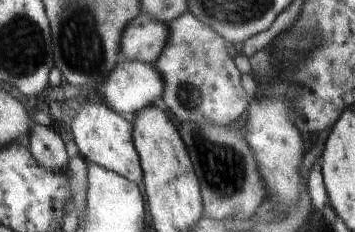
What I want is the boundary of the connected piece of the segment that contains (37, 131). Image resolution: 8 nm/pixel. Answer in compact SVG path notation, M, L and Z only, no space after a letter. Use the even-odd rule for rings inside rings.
M33 124L28 143L36 159L48 169L56 171L67 169L70 157L65 140L51 126Z

